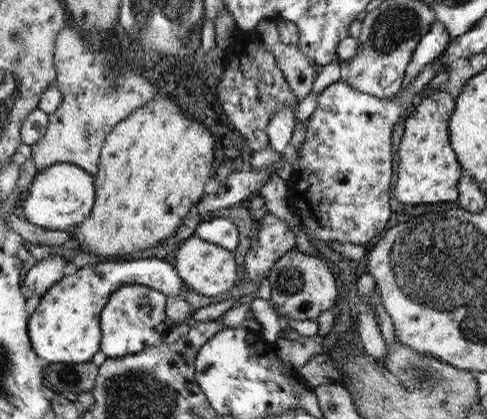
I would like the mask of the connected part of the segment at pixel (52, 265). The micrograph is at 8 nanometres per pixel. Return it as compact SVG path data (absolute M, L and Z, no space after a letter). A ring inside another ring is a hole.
M51 255L45 260L39 260L25 275L25 287L39 298L51 288L64 274L67 262L61 256Z

